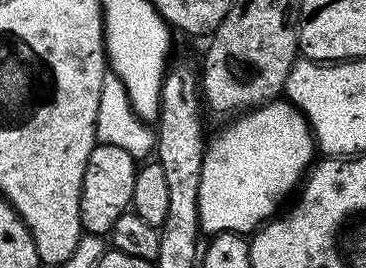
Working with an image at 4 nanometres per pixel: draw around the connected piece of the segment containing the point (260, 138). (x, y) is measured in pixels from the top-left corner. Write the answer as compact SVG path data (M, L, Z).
M289 101L267 102L230 121L234 120L207 141L204 172L200 172L201 229L210 230L211 235L229 232L246 236L269 222L279 213L278 205L299 189L316 158L310 125Z

